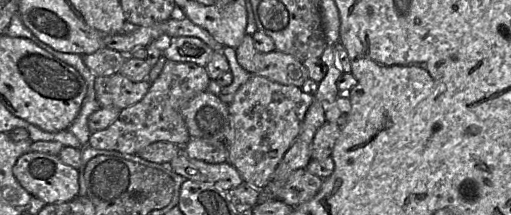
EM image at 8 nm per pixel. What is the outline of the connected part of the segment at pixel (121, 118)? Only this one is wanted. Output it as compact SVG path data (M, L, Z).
M167 61L146 95L136 104L123 109L106 129L91 133L88 145L125 154L138 154L148 145L159 141L183 147L191 139L182 115L183 107L196 95L208 90L210 80L206 67L192 62Z

